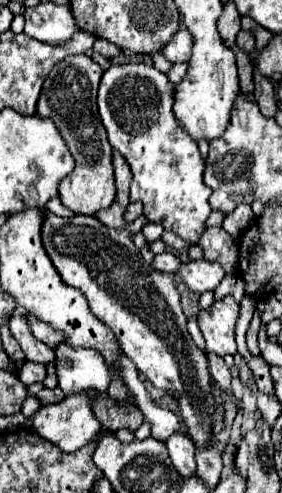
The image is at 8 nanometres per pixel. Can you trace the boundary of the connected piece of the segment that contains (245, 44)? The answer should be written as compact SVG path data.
M242 30L236 40L238 40L240 50L244 50L246 54L250 54L250 52L254 50L254 34L252 34L252 32L244 32L244 30Z

